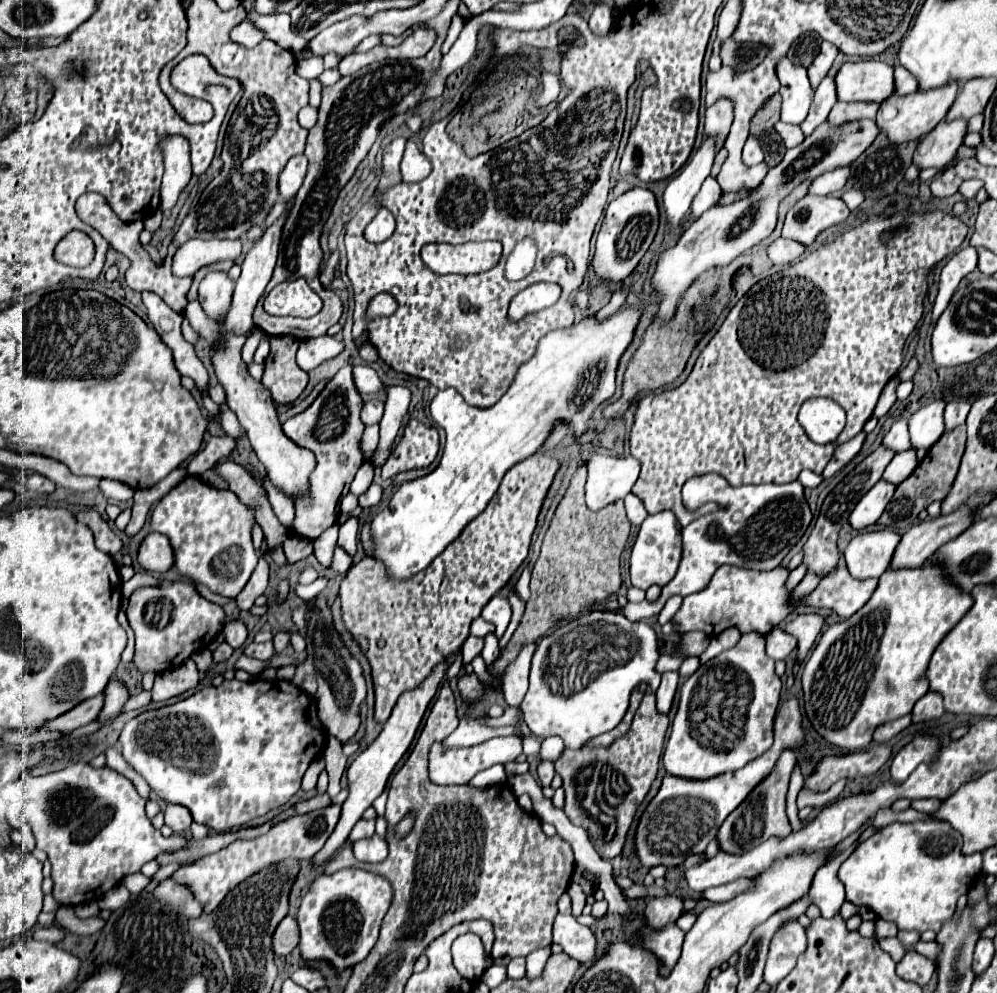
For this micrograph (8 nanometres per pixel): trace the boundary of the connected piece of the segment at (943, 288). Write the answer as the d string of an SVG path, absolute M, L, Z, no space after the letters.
M974 247L962 249L944 265L944 269L938 277L938 297L936 297L934 311L932 311L932 321L936 321L942 315L952 293L956 291L960 279L964 279L968 273L972 273L976 269L976 265L978 265L978 251Z

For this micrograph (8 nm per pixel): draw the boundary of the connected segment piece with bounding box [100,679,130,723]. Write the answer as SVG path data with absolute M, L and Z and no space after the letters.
M112 679L108 683L104 695L106 695L106 703L104 703L104 709L100 713L100 719L106 719L106 723L110 723L112 719L118 717L122 705L128 701L130 695L128 695L126 687L122 685L122 681L118 681L118 679Z

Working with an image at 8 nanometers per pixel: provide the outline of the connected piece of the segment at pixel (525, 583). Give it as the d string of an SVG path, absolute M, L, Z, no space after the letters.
M527 565L524 568L518 582L515 584L516 593L525 602L527 602L528 599L530 598L530 589L529 589L530 579L531 579L531 572L529 565Z

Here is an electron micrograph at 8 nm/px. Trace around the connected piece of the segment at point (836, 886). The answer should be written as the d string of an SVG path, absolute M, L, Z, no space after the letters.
M855 842L846 851L840 853L840 857L836 857L834 861L830 861L828 865L820 867L818 875L812 881L812 891L808 893L814 901L814 905L818 905L822 917L832 917L836 911L840 911L842 903L844 903L844 885L838 881L836 873L838 867L842 865L842 861L849 857L858 847Z

